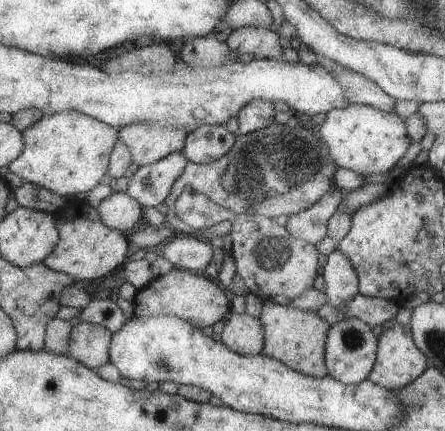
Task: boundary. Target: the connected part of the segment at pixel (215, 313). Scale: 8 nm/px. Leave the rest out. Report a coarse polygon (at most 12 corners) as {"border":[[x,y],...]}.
{"border":[[174,268],[137,290],[133,315],[203,328],[224,320],[216,279]]}

